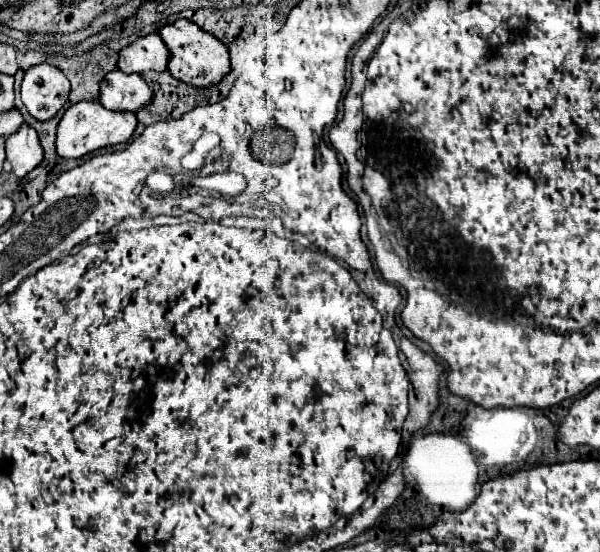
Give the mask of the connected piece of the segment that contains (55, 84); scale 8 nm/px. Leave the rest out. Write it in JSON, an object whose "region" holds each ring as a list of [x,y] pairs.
{"region":[[[49,64],[33,66],[21,82],[21,102],[39,122],[51,120],[67,102],[67,96],[69,80]]]}

